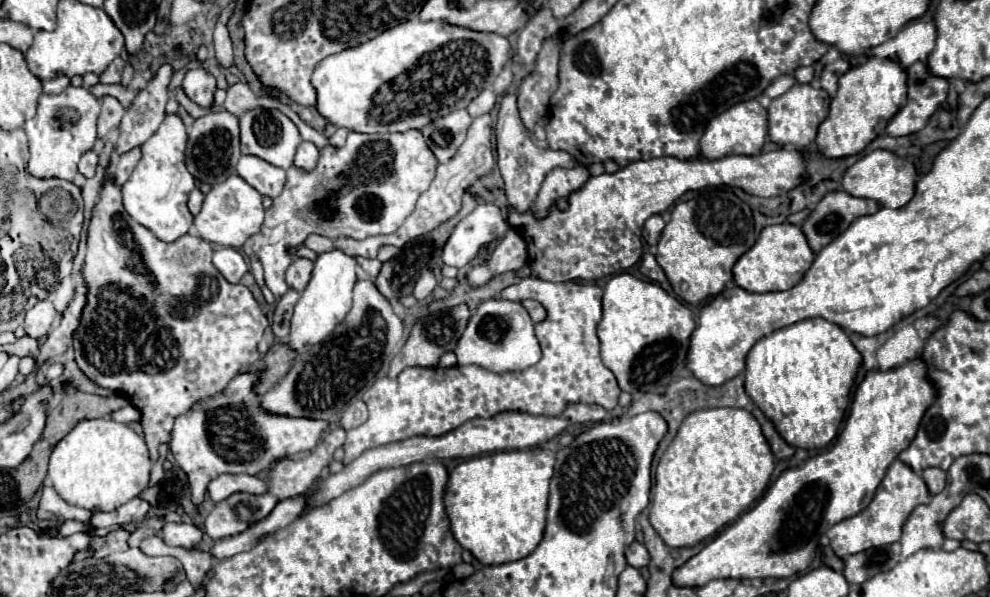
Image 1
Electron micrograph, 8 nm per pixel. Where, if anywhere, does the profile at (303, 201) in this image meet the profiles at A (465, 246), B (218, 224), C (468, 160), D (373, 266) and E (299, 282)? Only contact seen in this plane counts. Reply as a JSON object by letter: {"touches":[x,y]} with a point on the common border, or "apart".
{"A":"apart","B":{"touches":[255,232]},"C":{"touches":[375,234]},"D":"apart","E":{"touches":[286,271]}}

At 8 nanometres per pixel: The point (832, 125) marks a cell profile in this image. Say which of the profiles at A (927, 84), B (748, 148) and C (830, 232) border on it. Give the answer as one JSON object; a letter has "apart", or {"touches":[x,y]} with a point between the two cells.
{"A":{"touches":[906,99]},"B":"apart","C":"apart"}

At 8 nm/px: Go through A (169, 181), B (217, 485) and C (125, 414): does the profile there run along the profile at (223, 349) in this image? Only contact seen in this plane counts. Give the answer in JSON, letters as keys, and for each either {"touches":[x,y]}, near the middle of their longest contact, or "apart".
{"A":{"touches":[142,224]},"B":"apart","C":{"touches":[138,412]}}

